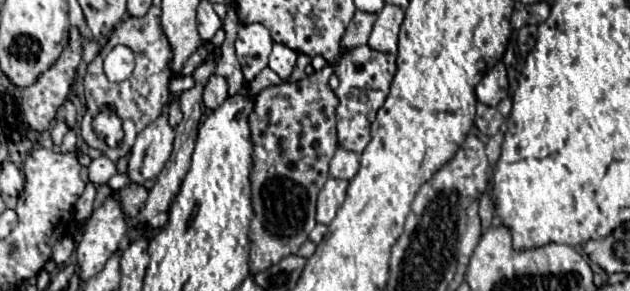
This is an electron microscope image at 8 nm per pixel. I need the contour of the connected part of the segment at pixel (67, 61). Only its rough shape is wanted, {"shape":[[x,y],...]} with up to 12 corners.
{"shape":[[81,37],[31,87],[23,113],[31,129],[51,127],[81,63]]}

